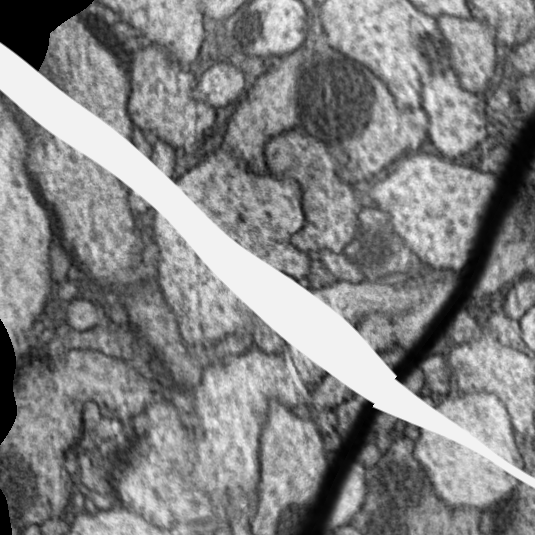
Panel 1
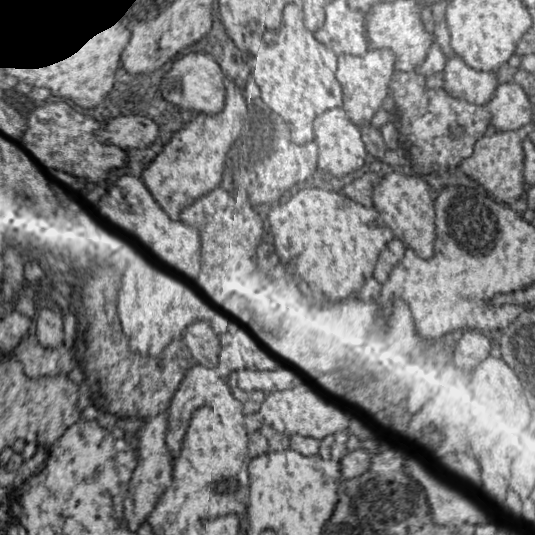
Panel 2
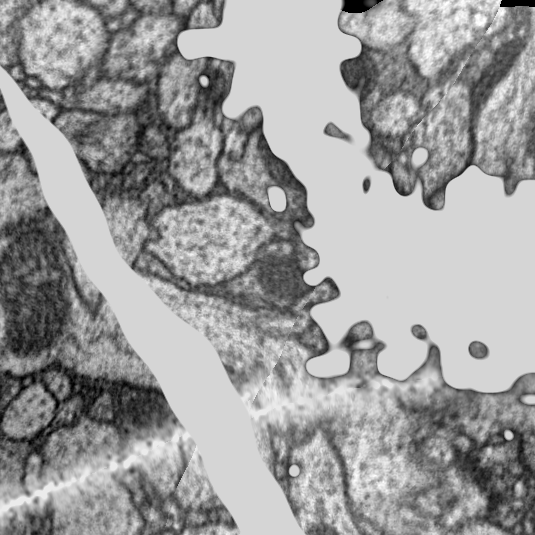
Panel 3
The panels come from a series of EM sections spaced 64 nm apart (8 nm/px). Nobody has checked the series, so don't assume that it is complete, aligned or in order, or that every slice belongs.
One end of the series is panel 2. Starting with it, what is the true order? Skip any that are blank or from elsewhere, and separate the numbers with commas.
2, 1, 3

